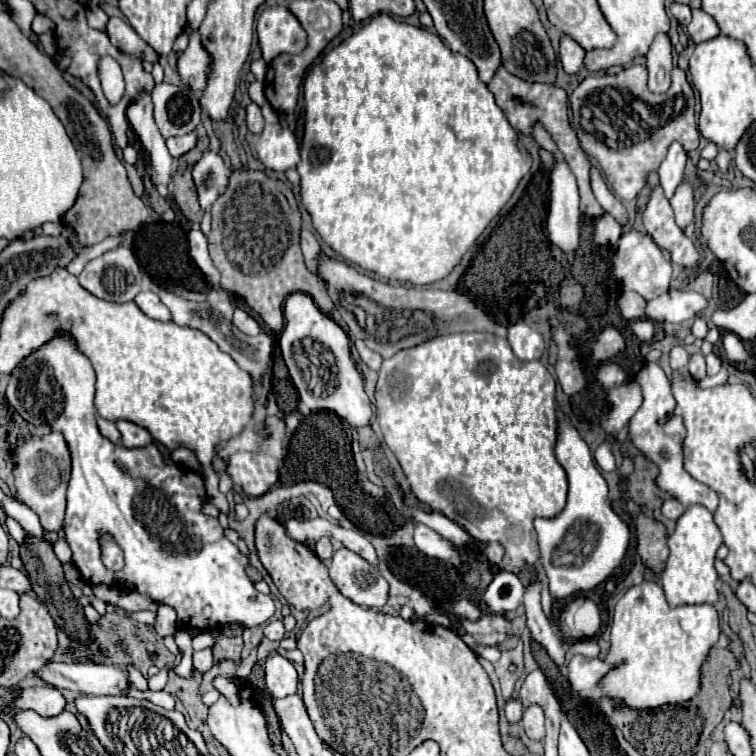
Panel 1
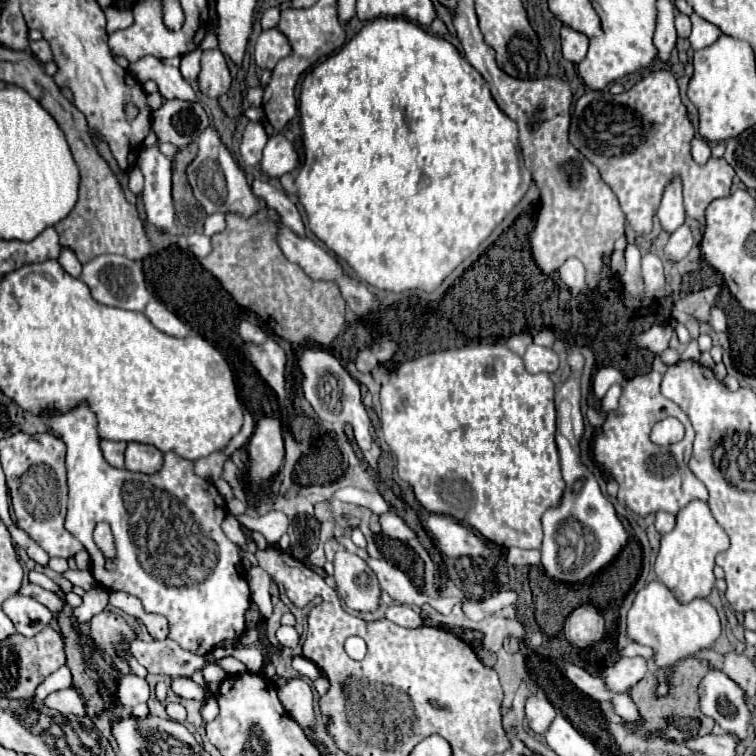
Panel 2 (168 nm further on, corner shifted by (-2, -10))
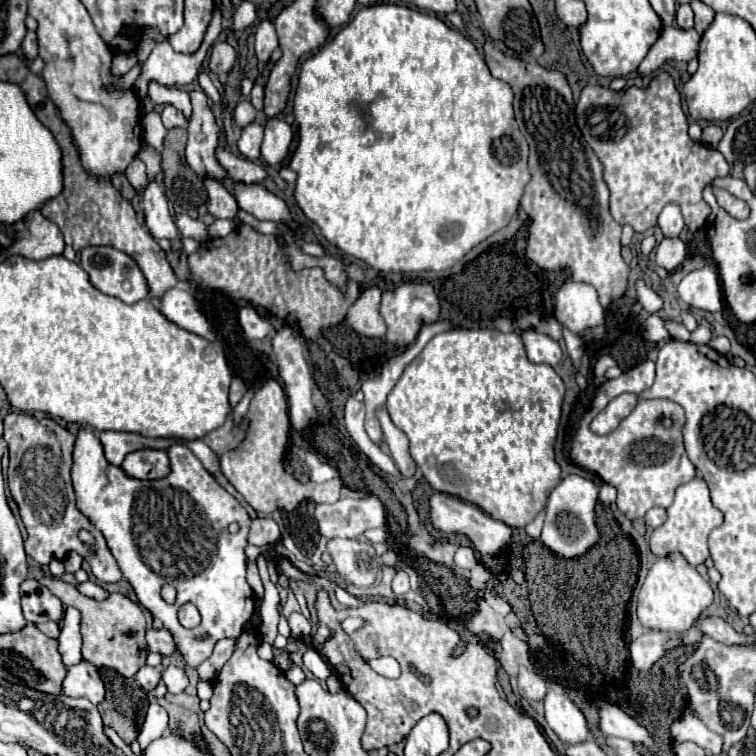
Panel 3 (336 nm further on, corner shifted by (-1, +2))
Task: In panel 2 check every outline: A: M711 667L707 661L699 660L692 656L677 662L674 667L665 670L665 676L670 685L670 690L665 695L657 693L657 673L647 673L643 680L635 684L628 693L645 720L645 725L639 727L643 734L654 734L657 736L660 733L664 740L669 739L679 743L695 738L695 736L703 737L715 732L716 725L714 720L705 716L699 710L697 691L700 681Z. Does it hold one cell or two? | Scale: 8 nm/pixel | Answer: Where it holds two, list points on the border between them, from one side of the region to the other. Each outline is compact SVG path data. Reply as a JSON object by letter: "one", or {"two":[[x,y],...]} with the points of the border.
{"A":"one"}

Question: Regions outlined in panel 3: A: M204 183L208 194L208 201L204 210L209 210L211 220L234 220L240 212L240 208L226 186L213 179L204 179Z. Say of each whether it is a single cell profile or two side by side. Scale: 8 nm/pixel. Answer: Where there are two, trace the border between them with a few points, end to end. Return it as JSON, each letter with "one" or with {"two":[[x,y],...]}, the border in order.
{"A":"one"}

